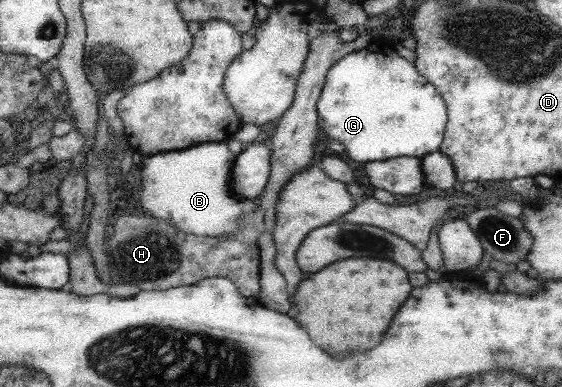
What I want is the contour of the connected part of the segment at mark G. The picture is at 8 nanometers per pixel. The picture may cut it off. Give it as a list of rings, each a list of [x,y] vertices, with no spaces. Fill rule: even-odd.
[[[371,41],[371,45],[367,45],[363,49],[359,49],[355,53],[345,55],[342,59],[339,59],[333,66],[330,67],[329,73],[326,75],[326,83],[322,88],[321,98],[318,101],[318,122],[319,127],[323,130],[327,137],[339,141],[344,147],[343,153],[349,160],[357,161],[357,163],[367,163],[384,161],[391,158],[422,158],[424,155],[431,152],[438,151],[441,145],[441,139],[446,129],[446,103],[441,99],[439,91],[426,80],[422,74],[415,70],[414,65],[396,55],[392,44],[382,43],[381,41]]]

